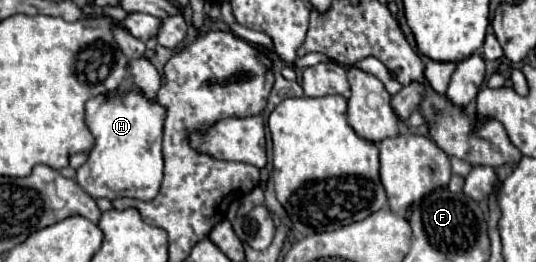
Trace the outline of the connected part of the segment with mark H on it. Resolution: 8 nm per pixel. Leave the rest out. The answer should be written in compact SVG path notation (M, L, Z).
M138 89L130 93L118 91L112 97L94 97L86 103L86 123L96 137L96 143L90 151L88 163L84 163L78 173L78 185L92 195L94 199L118 199L134 197L142 201L154 199L160 191L162 177L162 125L164 125L164 107L156 101L146 99Z

